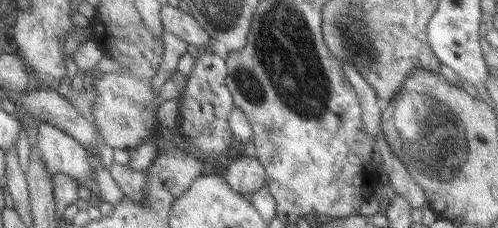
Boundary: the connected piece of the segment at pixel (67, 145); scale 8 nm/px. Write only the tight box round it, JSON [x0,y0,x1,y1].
[35,121,92,181]

